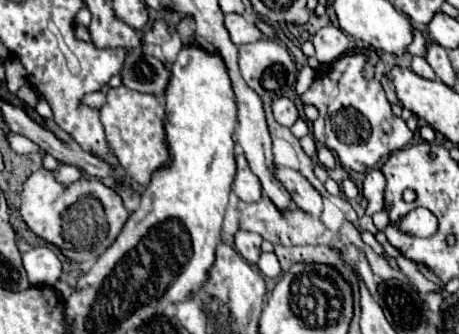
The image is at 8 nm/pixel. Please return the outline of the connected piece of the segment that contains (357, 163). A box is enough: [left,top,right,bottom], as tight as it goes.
[302,54,414,172]

